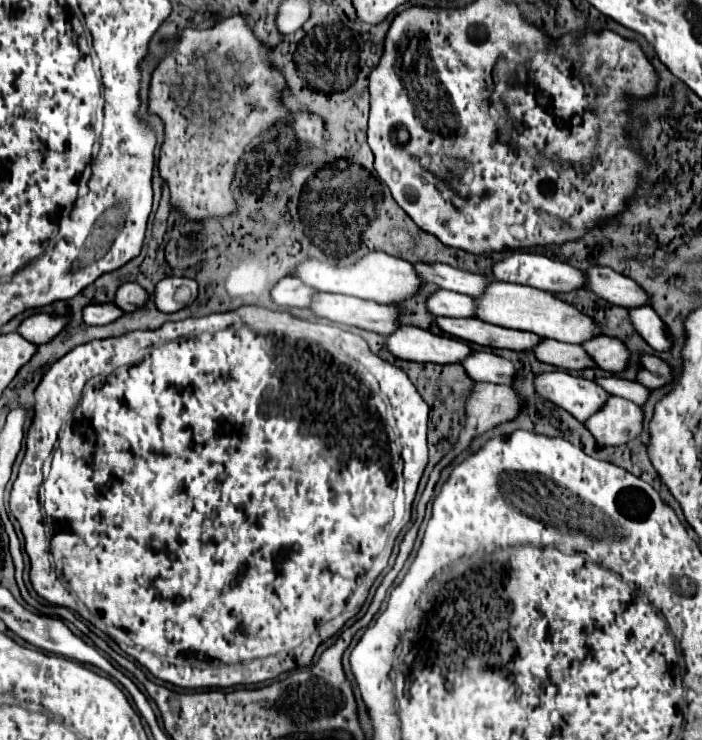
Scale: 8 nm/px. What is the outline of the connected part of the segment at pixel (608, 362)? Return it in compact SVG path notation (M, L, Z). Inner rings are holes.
M600 335L600 337L594 337L592 341L586 341L582 347L592 355L592 359L604 371L622 373L628 367L630 351L628 351L626 343L622 343L620 339Z

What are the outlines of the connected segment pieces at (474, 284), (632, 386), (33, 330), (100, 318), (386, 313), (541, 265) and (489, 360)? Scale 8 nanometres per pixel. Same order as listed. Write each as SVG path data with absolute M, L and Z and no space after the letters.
M416 265L416 271L420 277L424 277L426 283L436 283L442 289L458 291L466 295L478 297L482 289L486 289L488 281L492 281L492 275L474 275L468 271L458 271L448 265Z
M602 377L602 379L596 379L598 385L602 385L610 395L616 395L616 397L624 397L624 399L630 399L634 401L636 405L644 405L648 401L648 395L650 395L650 389L636 383L636 381L628 381L628 379L622 379L622 377Z
M36 313L30 315L28 319L22 321L22 325L18 327L20 335L24 335L28 341L42 345L52 341L66 325L68 325L68 317L66 315L46 315L46 313Z
M102 303L102 305L88 305L84 309L84 321L88 325L108 325L116 319L120 319L124 311L114 303Z
M320 293L310 309L324 319L334 323L374 331L378 335L388 337L400 327L400 307L396 305L382 305L376 301L364 301L348 295L334 295L334 293Z
M514 251L494 265L494 277L506 283L528 285L548 293L568 293L586 287L586 273L538 253Z
M476 351L472 357L464 359L462 365L474 381L486 381L486 383L496 383L496 385L514 383L516 367L508 359L498 357L494 353Z

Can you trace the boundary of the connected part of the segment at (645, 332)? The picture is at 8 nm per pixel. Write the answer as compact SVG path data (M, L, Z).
M636 307L630 309L630 319L636 325L638 333L644 337L644 341L658 353L670 351L672 341L668 337L668 327L658 317L658 313L652 307Z

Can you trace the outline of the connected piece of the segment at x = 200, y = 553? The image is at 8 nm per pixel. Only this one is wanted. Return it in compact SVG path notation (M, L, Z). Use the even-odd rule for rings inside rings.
M278 305L278 307L280 307L280 309L278 309L278 311L270 311L270 309L268 309L268 307L240 307L240 309L236 309L236 311L228 311L228 313L212 313L212 315L204 315L204 317L190 317L190 319L184 319L184 321L176 321L176 323L164 323L164 325L162 325L162 327L160 327L160 329L154 329L154 331L132 331L132 333L124 333L124 335L118 335L118 337L108 337L108 339L94 339L94 341L90 341L90 343L84 343L84 345L80 345L80 347L76 347L76 349L72 349L72 353L66 353L66 355L64 355L64 357L62 357L62 359L60 359L60 361L58 361L58 363L56 363L56 365L52 365L52 367L50 367L50 369L48 369L48 371L46 371L46 373L44 373L44 377L42 377L42 379L40 379L40 383L38 383L38 387L36 387L36 389L34 389L34 405L32 405L32 425L30 425L30 429L28 429L28 433L26 433L26 457L24 457L24 461L22 461L22 465L20 465L20 471L18 471L18 479L16 479L16 481L14 481L14 487L12 487L12 493L10 493L10 511L12 511L12 515L14 515L14 517L16 517L16 521L18 521L18 523L20 523L20 529L22 529L22 535L24 535L24 541L26 541L26 543L24 543L24 549L26 549L26 553L28 553L28 557L30 557L30 581L32 581L32 587L34 587L34 589L36 589L36 593L38 593L38 595L40 595L40 597L44 597L44 599L46 599L46 601L48 601L48 603L52 603L52 605L62 605L62 607L68 607L68 609L72 609L72 611L74 611L74 612L75 612L75 613L77 613L77 614L79 614L79 616L81 616L81 617L82 617L82 618L83 618L83 619L85 619L85 620L86 620L86 621L90 621L90 623L92 623L92 625L94 625L94 627L98 627L98 629L100 629L100 631L104 631L104 633L106 633L106 635L108 635L108 637L112 637L112 639L114 639L114 641L116 641L116 643L118 643L118 645L120 645L120 649L122 649L122 651L124 651L124 653L128 653L128 655L130 655L130 657L134 657L134 659L136 659L136 661L138 661L138 663L140 663L140 665L142 665L142 667L146 667L146 669L148 669L148 671L150 671L150 673L152 673L152 675L154 675L154 677L158 677L158 679L162 679L162 681L168 681L168 683L172 683L172 685L178 685L178 687L180 687L180 688L182 688L182 689L193 689L193 690L199 690L199 689L208 689L208 688L209 688L209 689L225 689L225 688L229 688L229 687L234 687L234 685L256 685L256 683L262 683L262 681L268 681L268 679L276 679L276 677L278 677L278 675L280 675L280 673L284 673L284 671L290 671L290 669L296 669L296 667L302 667L302 665L310 665L310 663L312 663L312 657L314 657L314 653L316 653L316 649L318 649L318 645L320 645L320 643L322 643L322 641L324 641L324 639L330 639L330 637L332 637L332 633L334 633L334 629L336 629L336 631L338 631L338 629L340 629L340 627L342 627L342 625L344 625L344 623L346 623L346 621L348 621L348 619L350 619L350 617L353 617L353 616L355 616L355 615L356 615L356 613L358 613L358 612L359 612L359 610L360 610L360 609L361 609L361 607L362 607L362 606L363 606L363 605L364 605L364 599L366 599L366 597L368 597L368 593L369 593L369 591L370 591L370 588L371 588L371 587L372 587L372 585L373 585L373 583L374 583L374 581L375 581L375 579L376 579L376 578L377 578L377 577L378 577L378 576L379 576L379 575L380 575L380 573L382 573L382 571L384 571L384 569L386 569L386 565L388 565L388 559L390 559L390 555L391 555L391 553L392 553L392 547L394 547L394 544L395 544L395 541L396 541L396 538L397 538L397 537L398 537L398 535L399 535L399 533L400 533L400 531L402 531L402 527L400 527L400 523L402 523L402 517L404 517L404 513L408 513L408 515L410 515L410 508L411 508L411 507L412 507L412 504L413 504L413 502L414 502L414 497L416 497L416 489L418 489L418 483L420 483L420 479L422 479L422 473L424 473L424 469L426 469L426 465L428 465L428 447L426 447L426 423L428 423L428 405L426 405L426 403L424 403L424 401L422 401L422 397L420 397L420 395L418 395L418 393L416 393L416 387L414 387L414 385L412 385L412 381L410 381L410 379L408 379L408 375L406 375L406 373L404 373L404 371L402 371L402 369L400 369L400 367L396 367L396 365L392 365L392 363L388 363L388 361L382 361L382 359L380 359L380 357L376 357L376 355L374 355L374 353L372 353L372 351L370 351L370 350L369 350L369 348L368 348L368 345L367 345L367 343L366 343L366 341L364 341L364 339L362 339L362 337L360 337L360 335L356 335L356 333L350 333L350 331L342 331L342 329L340 329L340 327L334 327L334 325L330 325L330 323L320 323L320 321L304 321L304 319L298 319L298 317L294 317L294 315L292 315L292 314L293 314L293 313L295 313L295 315L296 315L296 316L304 316L304 313L308 313L308 312L305 312L305 311L307 311L307 310L303 310L303 308L302 308L302 309L297 309L297 310L294 310L294 309L293 309L293 308L287 308L287 309L284 309L284 308L282 308L282 306L279 306L279 305ZM276 363L278 363L278 389L272 389L272 387L274 387L274 371L276 371ZM382 457L384 457L384 459L386 459L386 461L388 461L388 463L402 463L402 465L400 465L400 475L392 475L392 477L388 477L388 473L386 473L386 471L384 471L384 469L382 469L382 465L380 465L380 461L382 461ZM42 465L43 465L43 467L45 467L45 465L50 465L50 471L49 471L49 472L44 472L44 471L43 471L43 467L42 467ZM42 471L43 471L43 473L44 473L44 485L43 485L43 487L44 487L44 488L45 488L45 491L46 491L46 523L44 523L44 517L42 517L42 513L40 513L40 509L38 509L38 491L40 491L40 485L42 485ZM167 657L175 657L175 658L174 658L174 660L173 660L173 661L172 661L172 662L168 662L168 661L167 661Z

